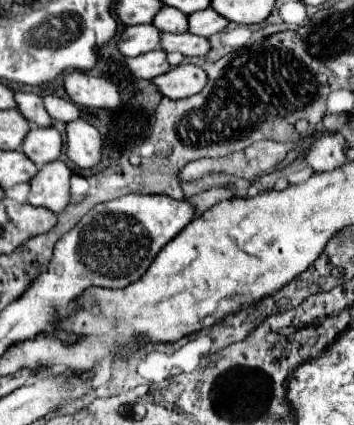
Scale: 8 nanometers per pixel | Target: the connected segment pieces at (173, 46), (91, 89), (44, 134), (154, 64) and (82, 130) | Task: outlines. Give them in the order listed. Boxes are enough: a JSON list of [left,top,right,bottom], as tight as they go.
[[160,33,210,55],[64,71,120,109],[22,127,62,165],[124,49,170,79],[66,119,102,169]]

